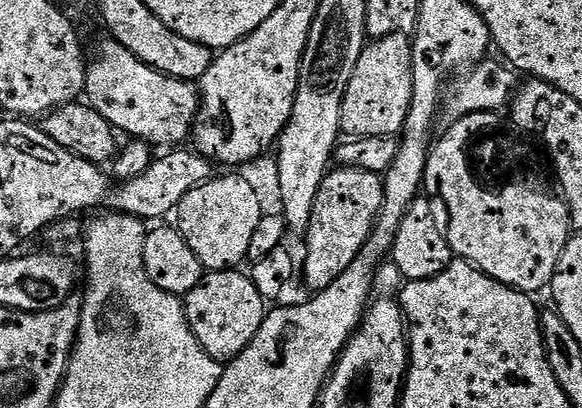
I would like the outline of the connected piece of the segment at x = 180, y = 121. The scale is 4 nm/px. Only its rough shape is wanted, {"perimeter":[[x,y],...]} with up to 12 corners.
{"perimeter":[[104,38],[86,103],[120,133],[179,146],[199,90]]}

